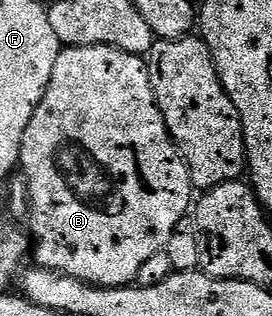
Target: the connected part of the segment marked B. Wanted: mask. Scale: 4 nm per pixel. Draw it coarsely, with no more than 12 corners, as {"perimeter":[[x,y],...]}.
{"perimeter":[[62,48],[31,257],[132,286],[195,201],[146,58]]}

